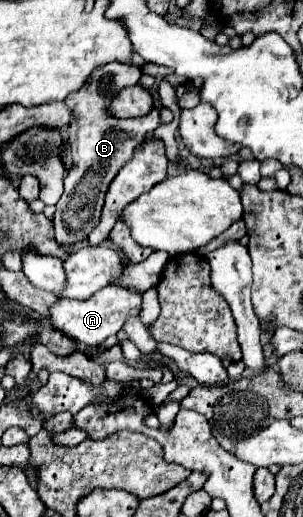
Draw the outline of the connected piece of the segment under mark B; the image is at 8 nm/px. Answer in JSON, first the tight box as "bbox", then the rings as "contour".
{"bbox":[54,62,160,248],"contour":[[[110,62],[102,68],[98,68],[88,82],[76,90],[70,92],[64,104],[72,112],[72,122],[68,124],[68,144],[72,148],[72,168],[68,170],[64,178],[64,194],[60,196],[54,212],[54,234],[56,242],[62,248],[74,248],[86,242],[90,230],[100,220],[104,194],[118,174],[118,170],[132,158],[138,144],[144,142],[148,134],[152,134],[160,124],[160,112],[152,110],[144,118],[114,118],[108,112],[108,106],[112,98],[124,88],[138,84],[142,72],[134,64],[122,64],[122,62]]]}

